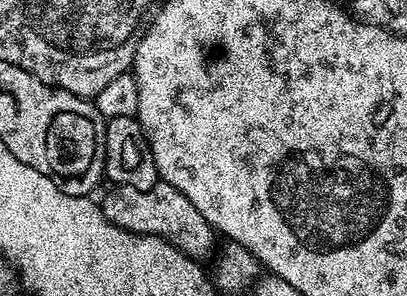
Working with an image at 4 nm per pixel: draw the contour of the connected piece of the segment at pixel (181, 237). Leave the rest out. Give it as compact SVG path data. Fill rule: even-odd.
M157 181L153 187L143 191L133 187L121 187L119 185L111 188L105 199L102 199L102 210L104 216L114 225L118 225L127 231L133 231L139 235L157 235L159 239L165 239L170 245L174 245L182 252L197 261L204 258L212 251L212 246L218 240L217 232L212 226L186 201L178 189L174 189L168 183Z

